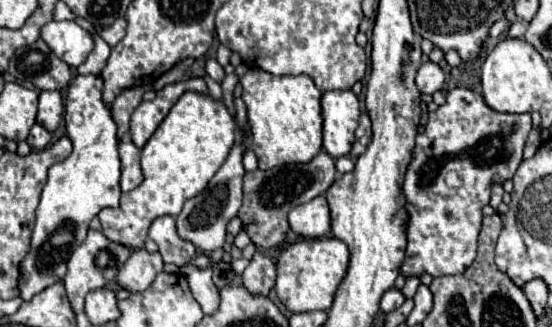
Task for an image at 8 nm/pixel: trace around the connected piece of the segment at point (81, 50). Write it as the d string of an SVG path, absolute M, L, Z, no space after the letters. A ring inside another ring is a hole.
M73 20L65 22L49 22L41 28L41 38L51 48L51 52L65 60L69 66L79 66L87 60L93 50L93 38L87 30L77 26Z

